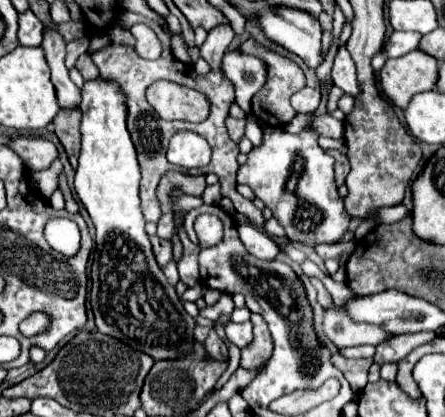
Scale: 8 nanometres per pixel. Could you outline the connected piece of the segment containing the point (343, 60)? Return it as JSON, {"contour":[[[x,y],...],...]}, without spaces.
{"contour":[[[340,48],[338,54],[336,54],[336,58],[334,58],[332,80],[346,94],[350,94],[354,98],[360,94],[360,84],[358,84],[358,78],[356,78],[356,68],[354,68],[354,62],[348,56],[348,50],[346,48]]]}

